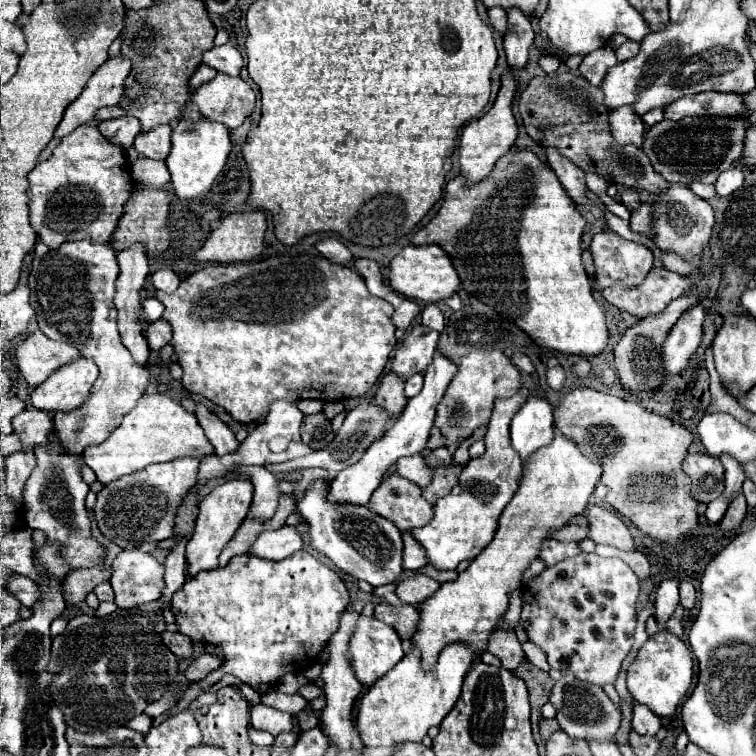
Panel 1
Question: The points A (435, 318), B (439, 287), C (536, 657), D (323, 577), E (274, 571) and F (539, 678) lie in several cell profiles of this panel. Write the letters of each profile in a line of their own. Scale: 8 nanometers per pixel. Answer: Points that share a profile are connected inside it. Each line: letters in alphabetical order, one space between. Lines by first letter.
A
B
C
D E
F

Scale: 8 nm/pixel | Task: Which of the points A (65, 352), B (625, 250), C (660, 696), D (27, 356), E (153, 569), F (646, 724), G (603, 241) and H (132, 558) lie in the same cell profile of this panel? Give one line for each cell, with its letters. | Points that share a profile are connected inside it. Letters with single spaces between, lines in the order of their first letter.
A D
B G
C
E H
F

